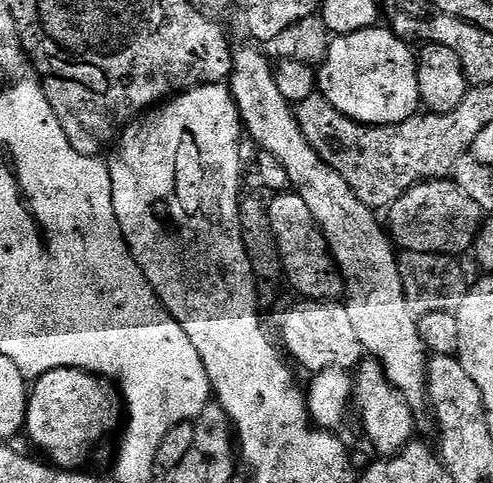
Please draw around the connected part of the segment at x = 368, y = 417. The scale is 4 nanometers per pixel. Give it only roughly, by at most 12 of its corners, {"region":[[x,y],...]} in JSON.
{"region":[[378,361],[354,369],[354,404],[377,457],[413,443],[417,413]]}

